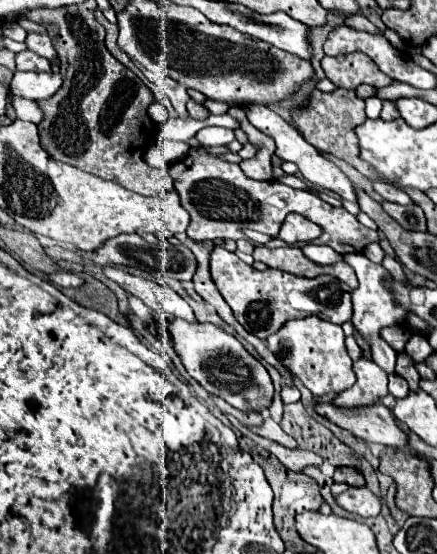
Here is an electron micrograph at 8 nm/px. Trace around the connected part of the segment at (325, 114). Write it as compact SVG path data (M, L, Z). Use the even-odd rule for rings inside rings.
M336 88L334 92L312 90L308 106L304 106L300 110L292 110L292 124L296 126L296 130L304 136L304 140L308 144L312 144L320 152L328 152L336 158L346 160L360 174L364 174L366 178L376 182L376 180L382 180L382 178L376 174L376 170L372 170L372 166L368 166L368 162L360 160L360 154L358 154L358 138L356 138L354 128L358 124L362 124L364 120L366 120L364 100L358 98L354 90L342 90L342 88Z

